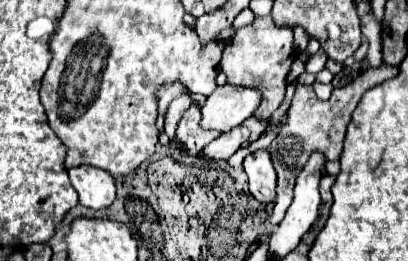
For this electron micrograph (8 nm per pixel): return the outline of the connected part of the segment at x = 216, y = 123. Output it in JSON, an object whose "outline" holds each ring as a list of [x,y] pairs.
{"outline":[[[224,84],[208,96],[202,106],[202,128],[228,132],[254,114],[262,94],[254,88]]]}

